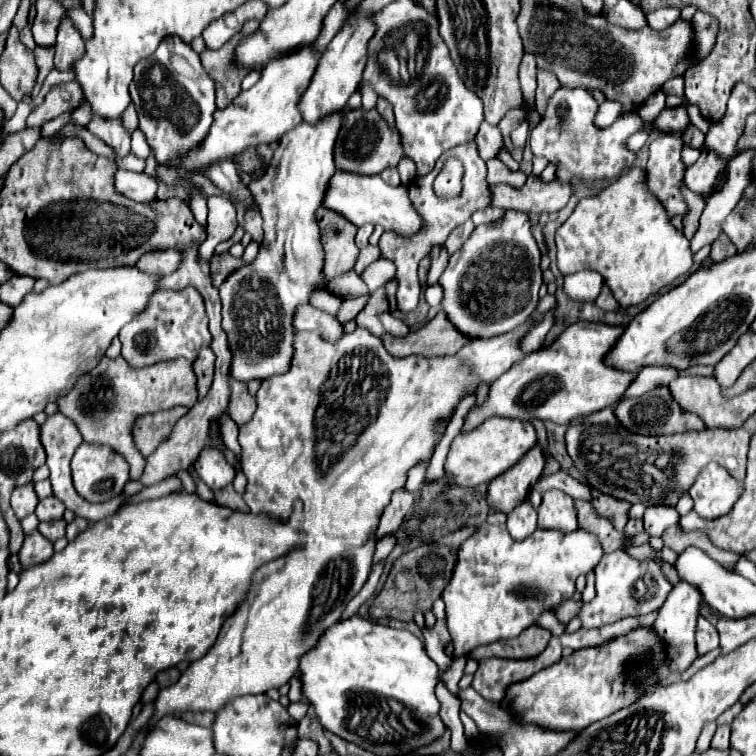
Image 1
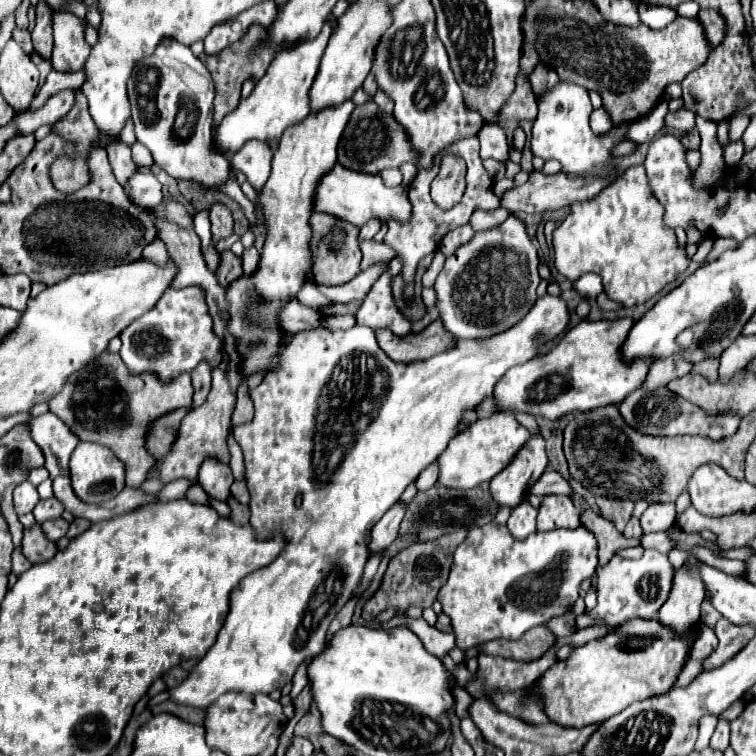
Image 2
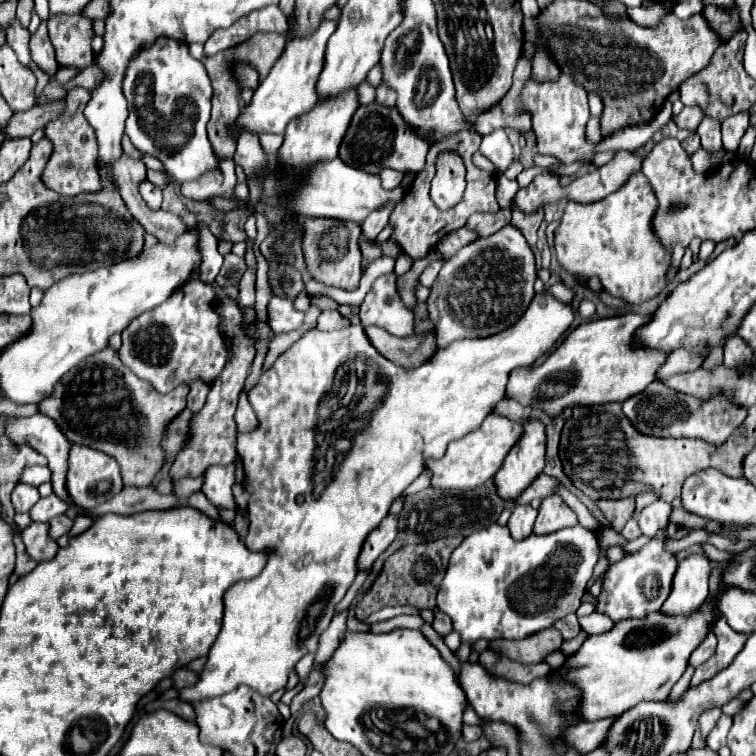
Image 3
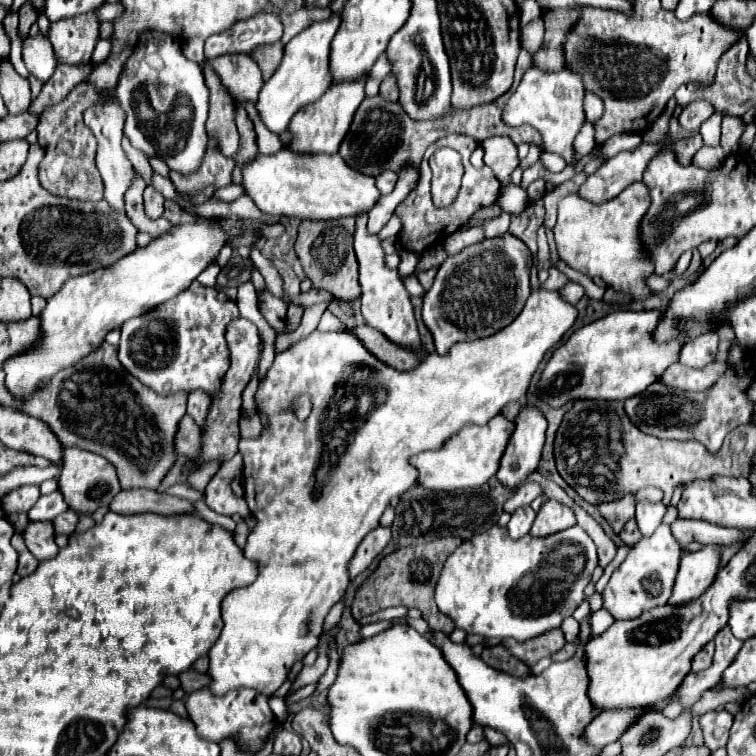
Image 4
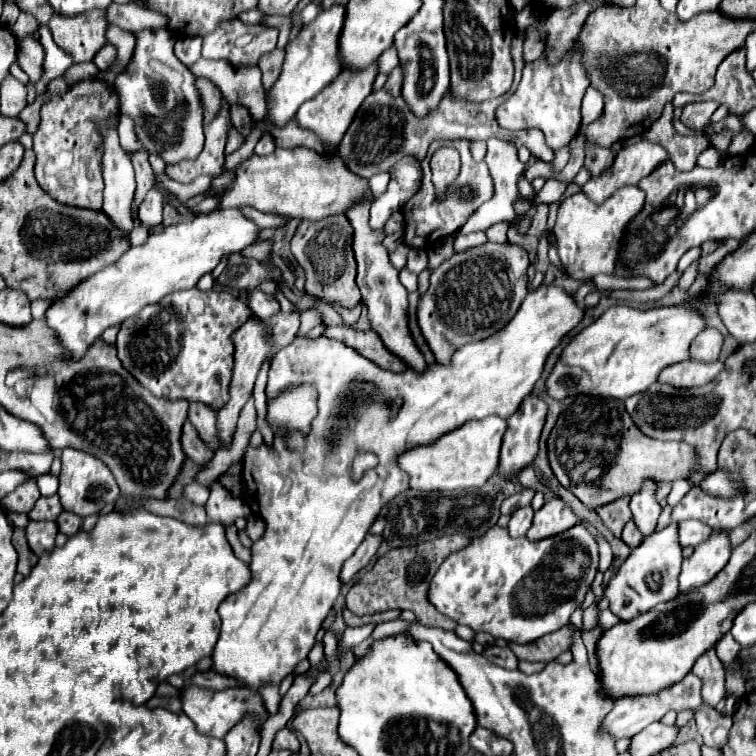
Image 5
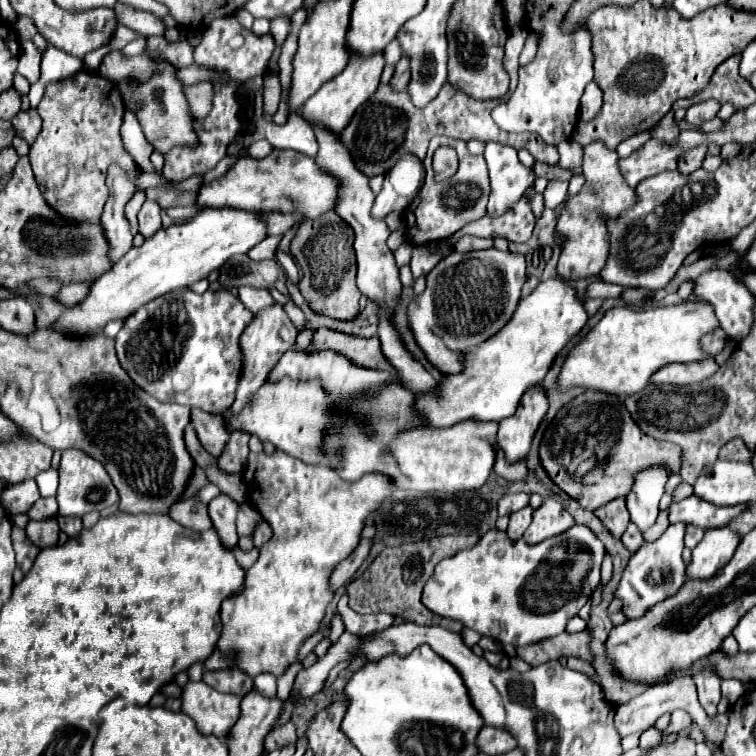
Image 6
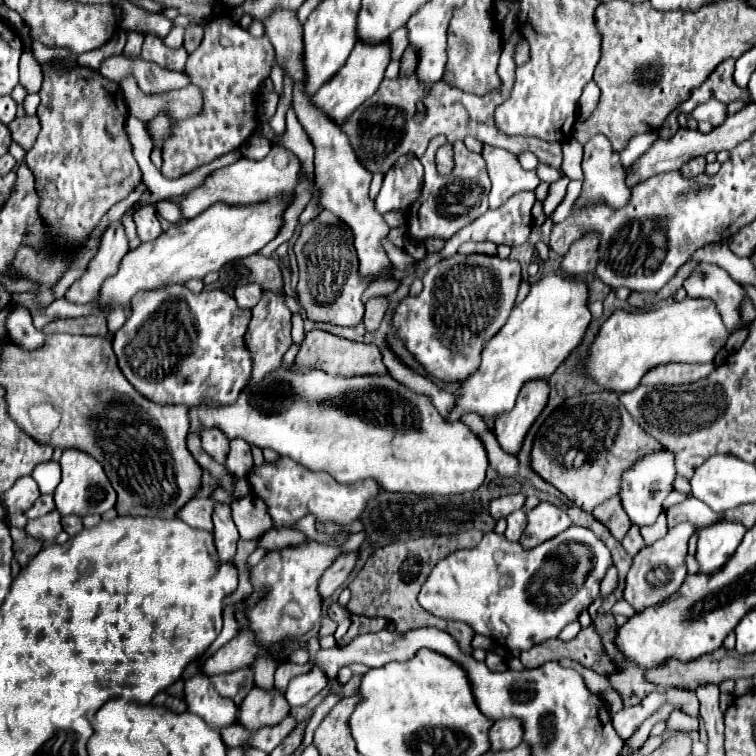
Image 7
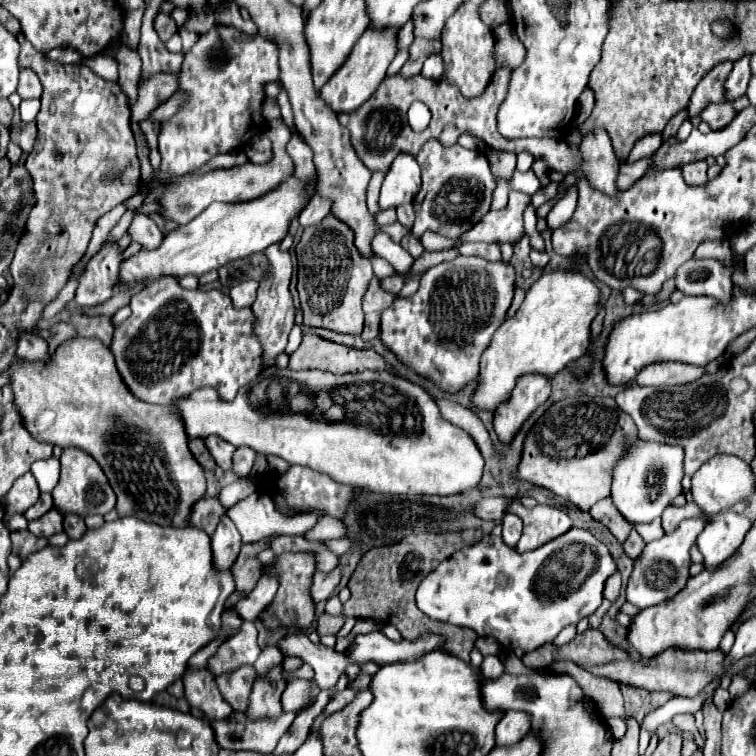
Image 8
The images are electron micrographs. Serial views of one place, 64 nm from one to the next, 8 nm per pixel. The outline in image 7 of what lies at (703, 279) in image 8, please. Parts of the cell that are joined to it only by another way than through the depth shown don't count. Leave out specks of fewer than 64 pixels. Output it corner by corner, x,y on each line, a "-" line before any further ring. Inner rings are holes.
706,262
698,264
692,276
684,282
684,288
690,298
712,300
730,332
740,328
740,304
748,294
720,266

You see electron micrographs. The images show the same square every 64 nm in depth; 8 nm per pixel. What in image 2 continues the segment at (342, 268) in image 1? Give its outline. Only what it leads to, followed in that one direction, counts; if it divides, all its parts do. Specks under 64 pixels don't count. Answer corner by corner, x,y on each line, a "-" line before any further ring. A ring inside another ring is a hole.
314,212
310,218
314,236
312,236
312,250
314,250
314,280
324,286
336,286
350,282
360,270
360,246
358,246
358,228
344,220
336,220
336,216
328,216
324,212

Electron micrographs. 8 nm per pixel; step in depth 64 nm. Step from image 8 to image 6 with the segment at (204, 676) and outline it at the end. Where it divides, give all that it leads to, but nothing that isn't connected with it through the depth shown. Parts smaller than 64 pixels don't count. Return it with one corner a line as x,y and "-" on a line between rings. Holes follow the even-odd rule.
188,682
182,692
182,712
196,720
204,734
224,738
240,716
242,696
222,694
204,682

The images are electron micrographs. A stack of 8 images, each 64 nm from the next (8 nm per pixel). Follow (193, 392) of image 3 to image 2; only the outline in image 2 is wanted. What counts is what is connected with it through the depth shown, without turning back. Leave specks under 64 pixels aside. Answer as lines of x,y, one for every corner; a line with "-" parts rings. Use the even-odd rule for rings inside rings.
200,362
194,370
192,370
192,386
194,386
194,402
192,408
200,406
208,392
210,392
210,374
212,374
212,366
206,362

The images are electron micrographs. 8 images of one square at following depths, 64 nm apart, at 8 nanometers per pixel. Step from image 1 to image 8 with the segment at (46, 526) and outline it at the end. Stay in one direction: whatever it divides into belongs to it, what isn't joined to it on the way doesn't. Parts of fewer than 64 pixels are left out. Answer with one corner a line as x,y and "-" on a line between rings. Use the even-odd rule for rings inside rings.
66,514
64,516
64,532
70,538
80,538
86,532
86,524
84,518
80,518
78,514

